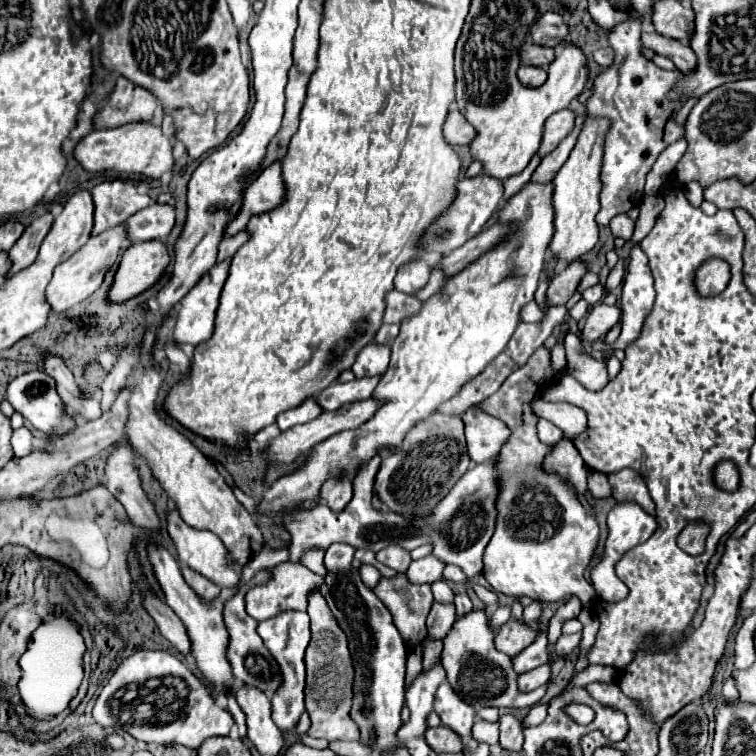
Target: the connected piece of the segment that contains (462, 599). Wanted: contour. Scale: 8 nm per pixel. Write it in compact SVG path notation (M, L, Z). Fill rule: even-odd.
M456 595L456 617L464 617L472 611L472 601L468 595Z

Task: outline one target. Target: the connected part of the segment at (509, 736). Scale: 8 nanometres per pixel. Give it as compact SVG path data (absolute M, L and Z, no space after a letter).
M502 715L500 717L500 747L506 751L522 751L522 725L516 717L512 715Z

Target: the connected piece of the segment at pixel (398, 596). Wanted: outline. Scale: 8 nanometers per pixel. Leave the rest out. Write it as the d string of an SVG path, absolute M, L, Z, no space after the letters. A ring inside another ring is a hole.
M396 575L392 579L382 577L374 587L374 593L392 613L404 643L422 643L426 637L424 623L434 603L430 585L412 585L404 575Z

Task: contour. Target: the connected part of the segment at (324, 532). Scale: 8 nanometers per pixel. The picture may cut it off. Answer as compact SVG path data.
M382 455L372 457L362 463L358 473L352 479L352 501L340 511L332 513L326 505L318 505L312 511L292 511L284 515L284 527L292 537L290 559L298 561L300 555L310 549L328 549L330 543L348 543L356 549L380 551L388 545L400 545L402 549L414 549L424 543L432 545L432 555L440 557L446 565L458 565L468 579L476 579L482 573L482 553L494 533L496 521L496 481L498 469L494 461L486 461L484 465L476 465L472 471L466 471L464 477L448 491L448 495L424 517L416 517L406 521L404 515L394 511L378 511L371 504L375 476L380 468Z

